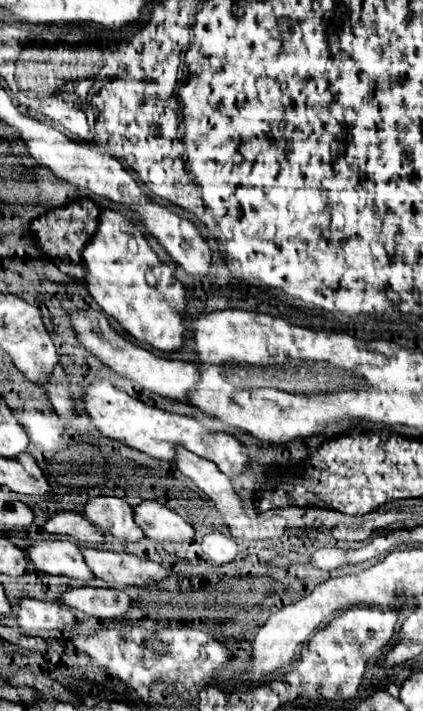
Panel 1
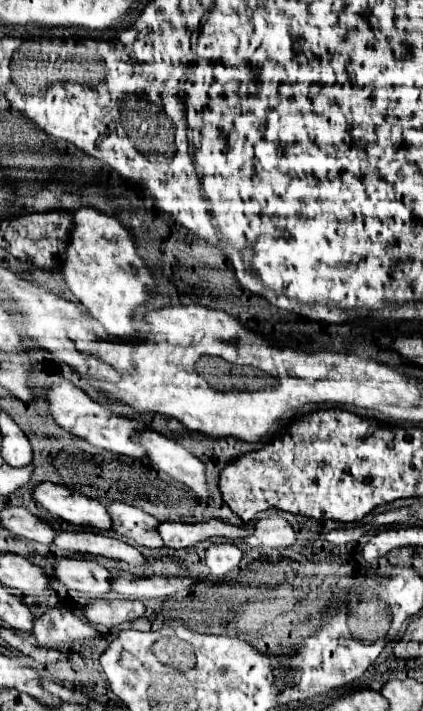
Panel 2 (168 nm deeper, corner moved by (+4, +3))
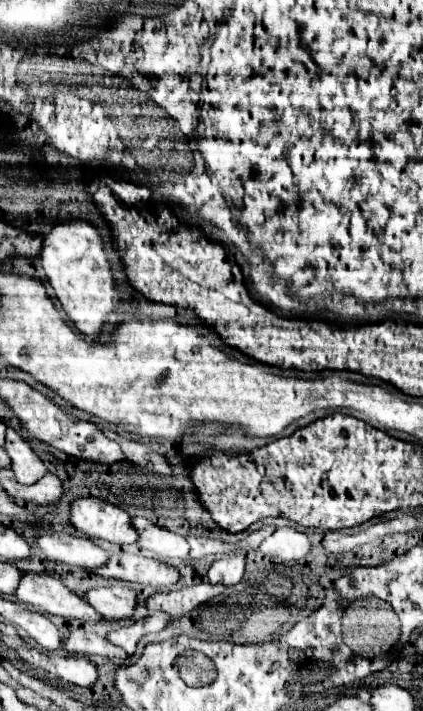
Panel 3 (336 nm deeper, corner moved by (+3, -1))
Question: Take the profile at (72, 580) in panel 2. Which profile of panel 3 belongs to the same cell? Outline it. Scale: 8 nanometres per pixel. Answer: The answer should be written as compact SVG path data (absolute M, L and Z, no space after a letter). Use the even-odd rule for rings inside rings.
M112 585L86 591L86 601L106 619L122 619L132 615L136 607L136 593L128 587Z

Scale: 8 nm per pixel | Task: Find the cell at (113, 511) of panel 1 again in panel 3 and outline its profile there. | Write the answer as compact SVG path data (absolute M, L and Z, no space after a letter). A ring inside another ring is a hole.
M132 517L132 527L138 533L138 545L142 549L154 551L156 555L168 559L180 559L180 561L188 559L190 545L186 543L184 537L152 523L146 517Z

